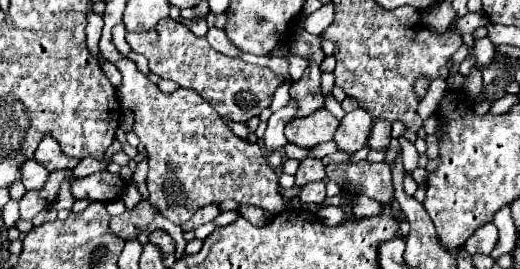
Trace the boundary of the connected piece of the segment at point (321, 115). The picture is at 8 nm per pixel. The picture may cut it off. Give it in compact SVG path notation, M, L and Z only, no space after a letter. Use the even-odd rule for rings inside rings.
M322 108L306 118L294 118L292 122L288 122L284 134L288 142L300 148L314 148L322 142L332 140L336 128L338 120L326 108Z

